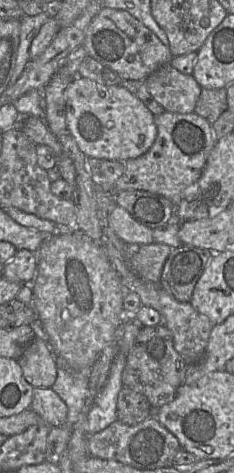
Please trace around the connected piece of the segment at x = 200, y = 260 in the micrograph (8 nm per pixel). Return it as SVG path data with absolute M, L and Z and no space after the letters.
M182 244L166 259L159 286L179 302L190 302L196 283L212 258L212 252Z

